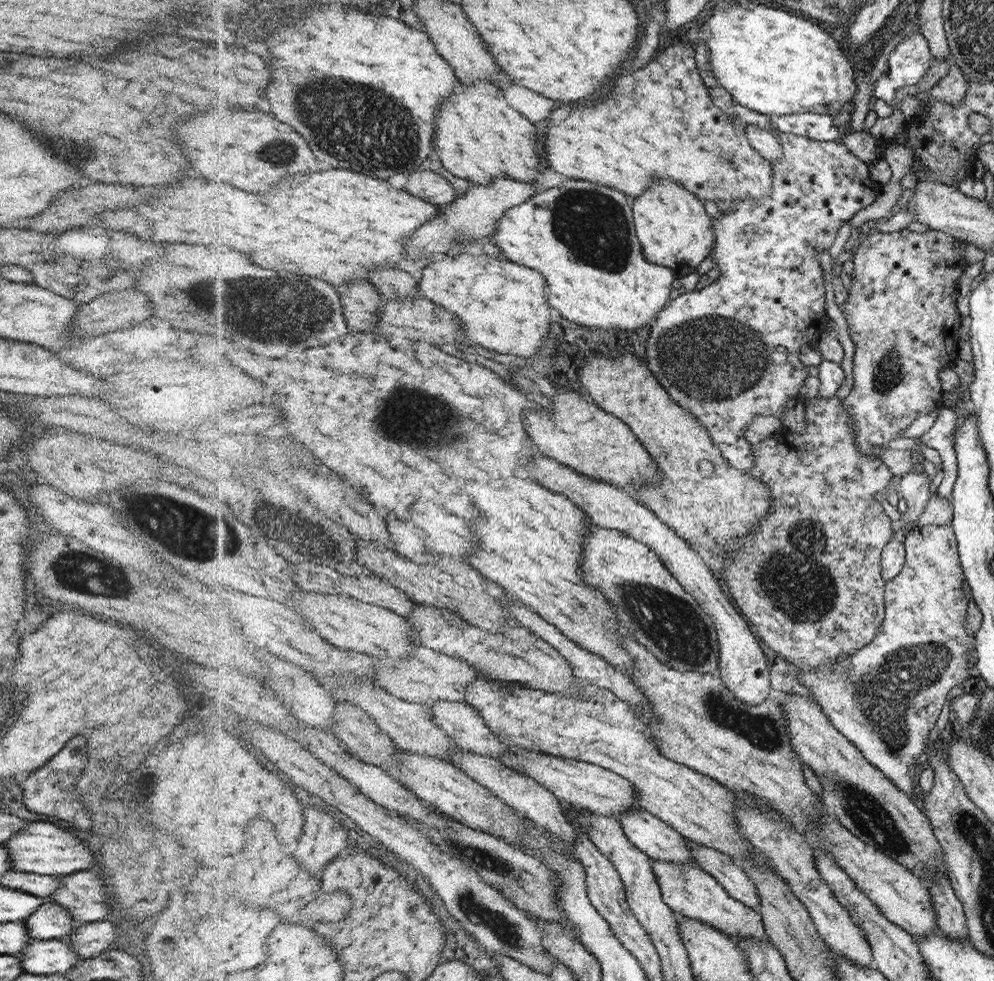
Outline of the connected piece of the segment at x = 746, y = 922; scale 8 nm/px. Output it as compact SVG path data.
M651 860L651 863L654 876L657 876L661 887L661 896L674 914L698 920L729 936L747 936L760 941L770 941L759 912L734 900L709 873L703 872L692 863L666 863L660 860Z

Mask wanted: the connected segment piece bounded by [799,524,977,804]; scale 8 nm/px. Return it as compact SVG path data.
M952 524L943 525L928 525L919 527L916 526L906 534L903 540L903 546L905 550L905 563L899 575L885 583L885 604L886 615L881 628L879 628L879 634L877 638L870 644L867 644L865 648L857 650L854 654L850 654L850 657L844 657L834 661L832 664L825 664L825 666L816 666L815 668L803 668L799 672L799 679L801 683L816 696L816 702L823 708L823 711L830 716L832 724L843 735L846 735L848 740L853 741L855 745L863 752L868 760L876 765L898 788L901 788L905 793L909 795L917 802L921 804L924 794L920 794L917 783L919 782L919 775L921 767L917 767L918 758L920 754L925 751L928 743L928 736L930 736L930 730L934 728L940 712L942 712L942 706L948 696L948 692L954 688L954 686L962 685L962 682L966 678L970 678L970 670L974 668L975 661L970 662L971 652L976 652L977 642L975 641L975 634L968 634L966 631L966 612L968 612L968 598L966 598L965 585L965 572L961 567L960 552L958 550L958 540L955 536L955 532Z

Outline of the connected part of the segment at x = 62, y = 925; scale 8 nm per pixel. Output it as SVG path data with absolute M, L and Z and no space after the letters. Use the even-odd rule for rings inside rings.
M49 902L36 908L34 915L24 919L27 931L32 939L64 939L77 928L70 912L58 903Z

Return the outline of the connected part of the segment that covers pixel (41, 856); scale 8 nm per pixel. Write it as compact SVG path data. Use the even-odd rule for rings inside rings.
M44 821L27 822L18 834L11 836L1 844L10 854L10 864L14 871L32 872L38 875L66 876L82 870L86 871L94 864L90 847L73 833Z

